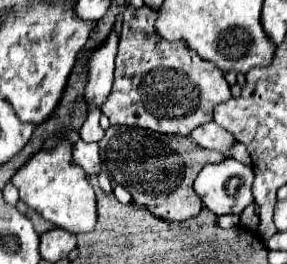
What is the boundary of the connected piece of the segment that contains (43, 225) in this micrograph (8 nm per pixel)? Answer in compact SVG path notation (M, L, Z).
M17 202L17 208L19 208L19 212L23 212L31 222L33 222L33 226L35 226L35 230L39 232L39 234L43 234L43 232L47 232L47 230L51 230L51 228L55 228L55 224L53 222L49 222L49 220L43 220L41 218L41 214L37 214L33 208L29 208L25 202Z

